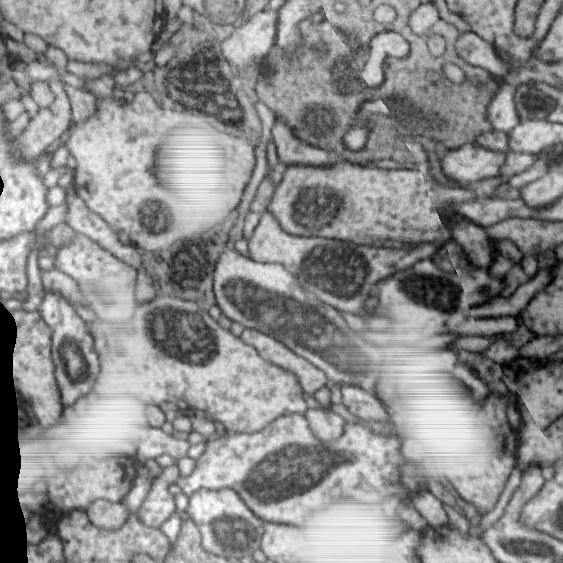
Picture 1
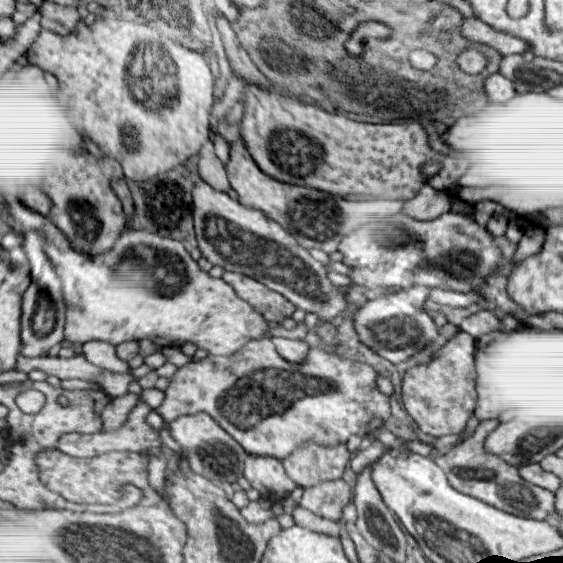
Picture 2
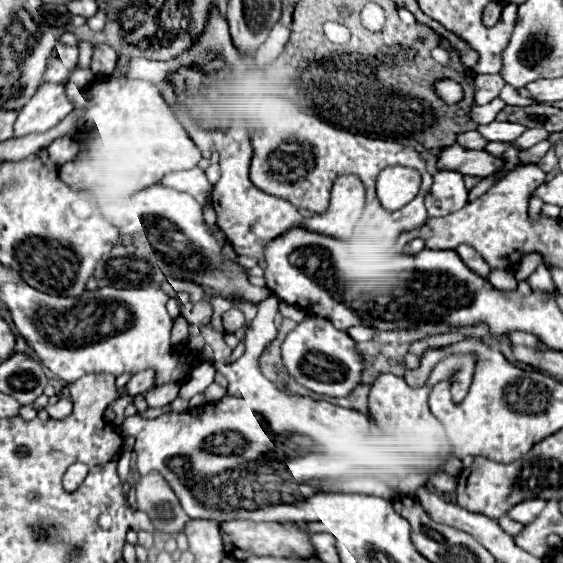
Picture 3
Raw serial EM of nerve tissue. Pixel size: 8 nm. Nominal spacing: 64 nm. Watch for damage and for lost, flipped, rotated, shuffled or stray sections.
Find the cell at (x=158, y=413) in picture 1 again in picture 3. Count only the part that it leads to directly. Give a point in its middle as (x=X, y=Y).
(x=139, y=383)

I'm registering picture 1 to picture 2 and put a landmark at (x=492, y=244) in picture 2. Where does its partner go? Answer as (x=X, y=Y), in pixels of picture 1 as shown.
(x=508, y=276)

